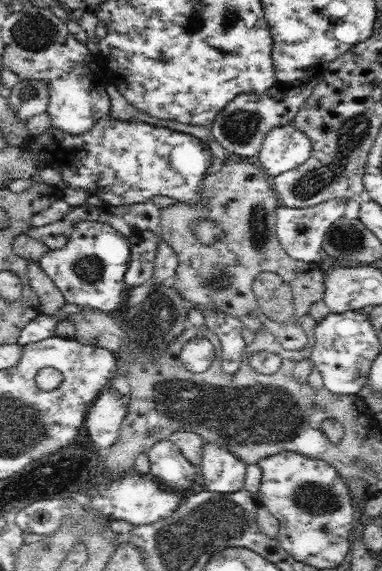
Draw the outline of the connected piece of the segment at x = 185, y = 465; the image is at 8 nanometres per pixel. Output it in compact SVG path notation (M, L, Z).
M170 439L157 441L146 451L150 463L150 476L167 490L183 494L183 489L195 485L196 468Z

